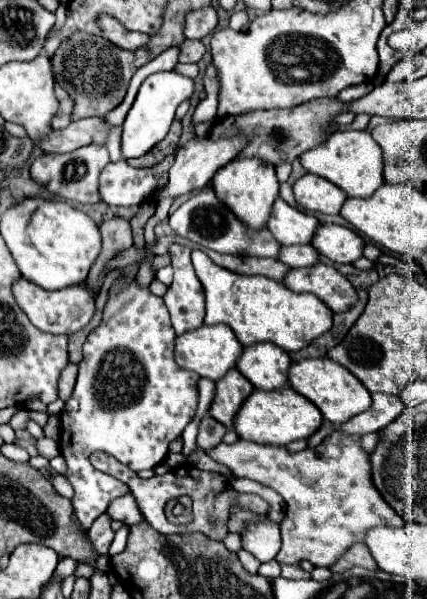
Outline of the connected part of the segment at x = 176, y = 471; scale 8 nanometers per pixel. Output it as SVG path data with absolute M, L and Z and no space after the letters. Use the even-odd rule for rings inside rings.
M93 454L91 456L91 464L101 470L101 472L107 472L119 480L123 480L129 488L131 488L131 494L135 496L137 500L137 506L139 510L143 512L145 520L161 534L191 534L191 532L201 532L205 534L207 538L211 540L217 540L217 542L223 542L223 538L229 534L229 528L227 528L227 522L229 522L229 516L233 512L233 508L245 508L253 514L265 514L267 512L267 502L255 494L243 494L243 492L237 492L225 476L217 474L217 472L207 472L207 470L199 470L197 466L193 464L183 464L183 466L177 466L173 470L169 470L167 474L163 476L153 476L149 480L143 480L139 478L133 470L129 470L125 464L121 464L119 460L115 460L113 456L107 456L107 454ZM179 496L191 496L193 498L193 524L187 524L187 526L175 526L171 524L167 518L165 518L165 504L169 500L175 500Z

